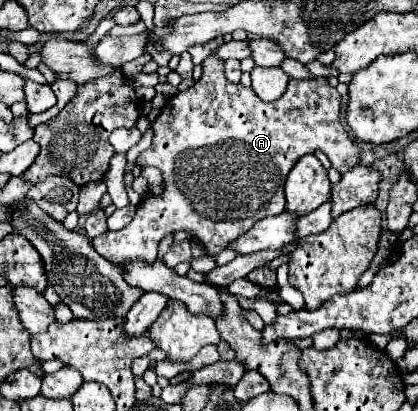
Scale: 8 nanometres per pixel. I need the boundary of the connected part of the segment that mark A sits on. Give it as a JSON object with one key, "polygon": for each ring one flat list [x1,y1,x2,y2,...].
{"polygon":[[208,57,202,63,202,77,184,93,176,93,162,107,158,119,152,123,154,139,152,145,138,155,140,167,156,167,164,177,164,191,160,195,148,195,140,201,134,219,120,231,102,233,92,239,94,249,116,265,128,265,136,259,154,263,158,255,158,245,164,237,186,231,192,239,200,241,210,257,228,249,242,233,246,233,262,217,278,215,284,211,284,181,294,163,316,149,324,151,332,161,334,169,348,173,358,163,360,149,354,147,346,129,340,123,340,95,328,83,328,79,292,79,288,81,286,93,272,101,264,103,258,99,254,89,234,85,226,81,222,61]]}

